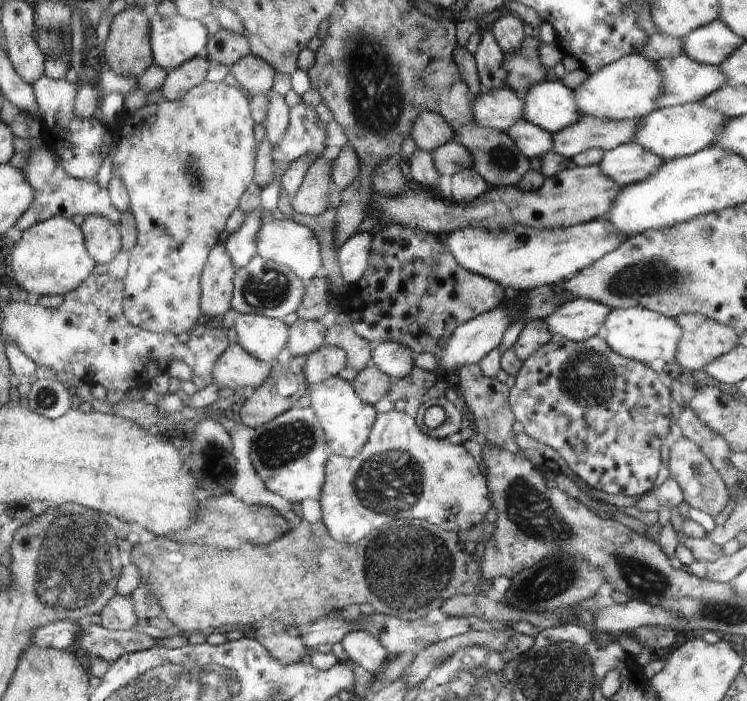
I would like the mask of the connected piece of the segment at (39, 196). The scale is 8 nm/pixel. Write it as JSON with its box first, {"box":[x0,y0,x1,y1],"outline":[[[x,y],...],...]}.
{"box":[17,138,123,232],"outline":[[[43,138],[32,139],[34,147],[32,156],[27,166],[23,167],[28,178],[32,180],[32,186],[36,188],[36,200],[32,202],[32,208],[20,219],[17,227],[26,232],[34,228],[40,222],[46,222],[54,217],[74,218],[76,214],[88,217],[92,215],[112,218],[112,222],[120,224],[123,221],[123,212],[112,200],[111,190],[100,187],[96,181],[76,178],[68,174],[61,163],[54,158],[53,148]]]}

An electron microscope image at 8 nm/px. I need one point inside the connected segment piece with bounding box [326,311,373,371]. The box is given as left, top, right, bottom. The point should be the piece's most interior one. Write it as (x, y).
(342, 335)

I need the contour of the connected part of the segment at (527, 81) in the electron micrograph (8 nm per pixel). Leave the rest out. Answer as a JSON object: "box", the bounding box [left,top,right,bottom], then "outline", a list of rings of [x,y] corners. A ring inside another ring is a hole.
{"box":[502,36,546,99],"outline":[[[532,36],[524,38],[518,50],[504,53],[502,66],[506,70],[506,85],[521,99],[526,98],[532,84],[546,81],[546,70],[538,52],[540,42]]]}

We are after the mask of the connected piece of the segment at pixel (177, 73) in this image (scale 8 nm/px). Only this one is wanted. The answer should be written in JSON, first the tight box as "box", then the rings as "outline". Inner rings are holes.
{"box":[162,58,209,101],"outline":[[[193,58],[184,62],[179,69],[173,69],[168,73],[162,86],[165,98],[171,101],[179,101],[190,89],[207,80],[209,71],[208,58]]]}

